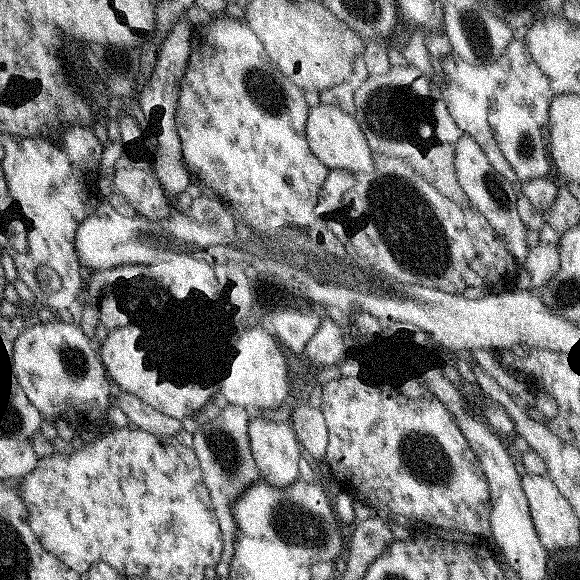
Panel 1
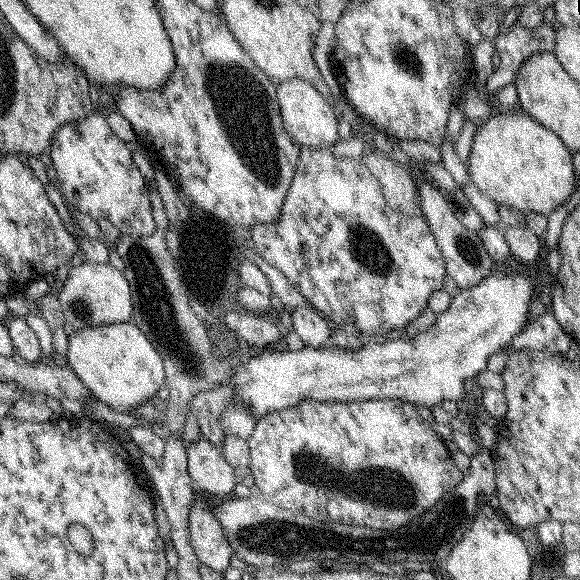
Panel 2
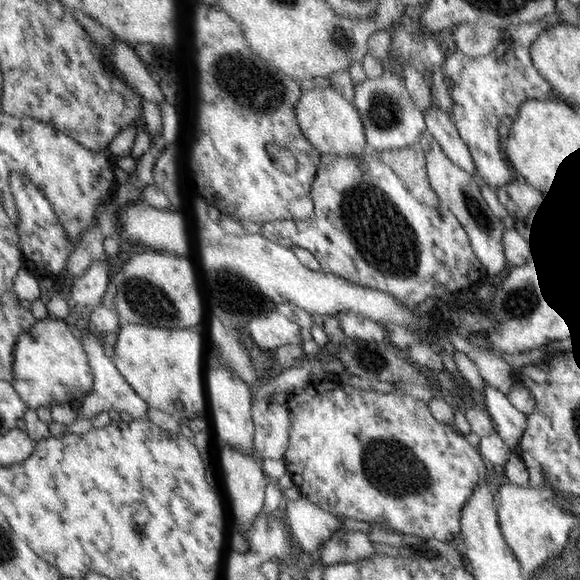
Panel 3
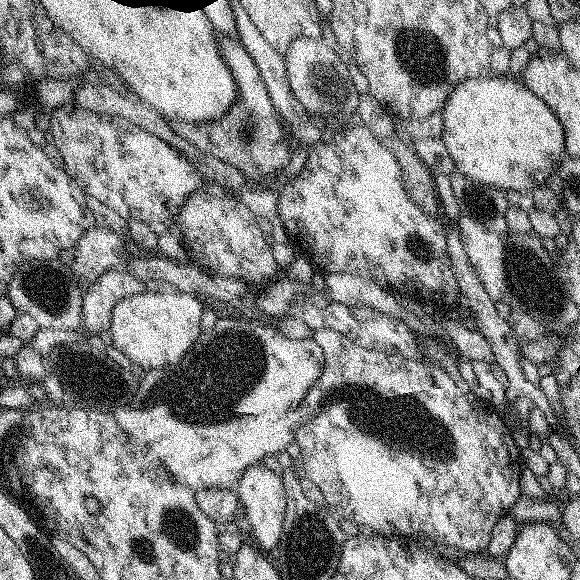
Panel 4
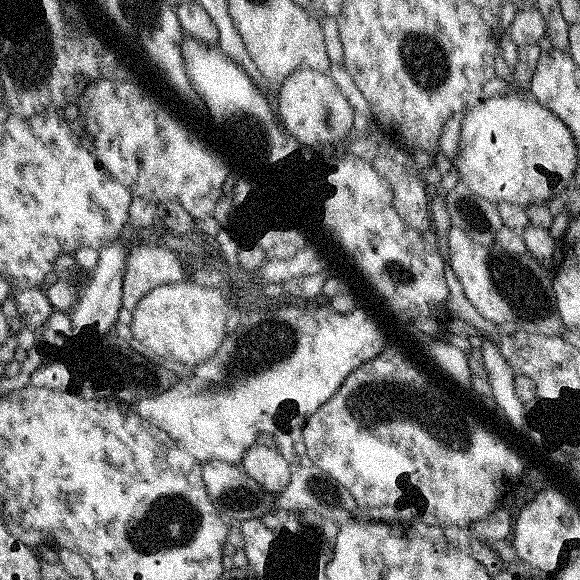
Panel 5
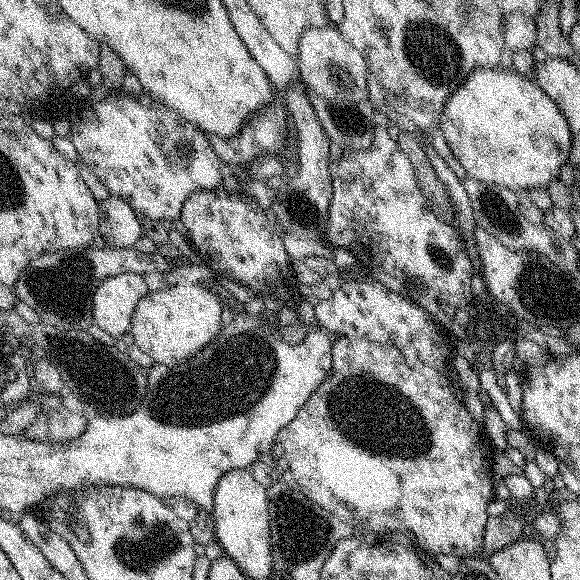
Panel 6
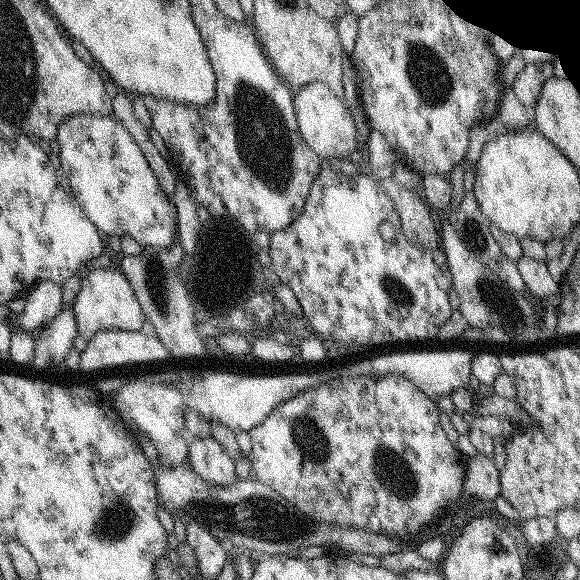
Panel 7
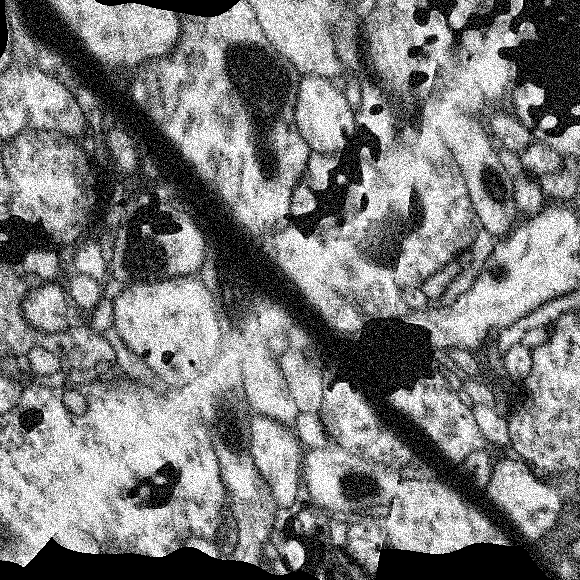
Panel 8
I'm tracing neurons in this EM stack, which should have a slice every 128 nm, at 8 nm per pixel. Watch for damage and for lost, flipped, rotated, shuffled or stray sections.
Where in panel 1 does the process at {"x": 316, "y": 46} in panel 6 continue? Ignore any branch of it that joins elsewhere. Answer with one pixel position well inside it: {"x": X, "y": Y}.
{"x": 336, "y": 138}

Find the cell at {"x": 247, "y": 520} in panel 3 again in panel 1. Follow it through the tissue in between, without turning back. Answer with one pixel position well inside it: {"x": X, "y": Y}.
{"x": 274, "y": 446}

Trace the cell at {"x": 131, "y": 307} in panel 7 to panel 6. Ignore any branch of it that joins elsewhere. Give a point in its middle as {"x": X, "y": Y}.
{"x": 115, "y": 303}

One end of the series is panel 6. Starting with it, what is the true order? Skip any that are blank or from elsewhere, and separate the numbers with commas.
6, 4, 5, 7, 2, 8, 3, 1

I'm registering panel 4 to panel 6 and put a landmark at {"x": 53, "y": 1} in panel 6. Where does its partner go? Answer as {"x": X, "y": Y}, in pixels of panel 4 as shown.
{"x": 38, "y": 2}

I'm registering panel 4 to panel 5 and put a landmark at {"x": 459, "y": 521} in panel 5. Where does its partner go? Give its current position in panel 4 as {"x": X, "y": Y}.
{"x": 456, "y": 538}

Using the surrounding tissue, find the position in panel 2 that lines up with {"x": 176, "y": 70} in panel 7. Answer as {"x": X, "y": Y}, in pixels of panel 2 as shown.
{"x": 152, "y": 68}

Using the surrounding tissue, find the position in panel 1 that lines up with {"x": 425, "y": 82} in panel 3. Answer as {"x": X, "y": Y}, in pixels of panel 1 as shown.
{"x": 425, "y": 87}

